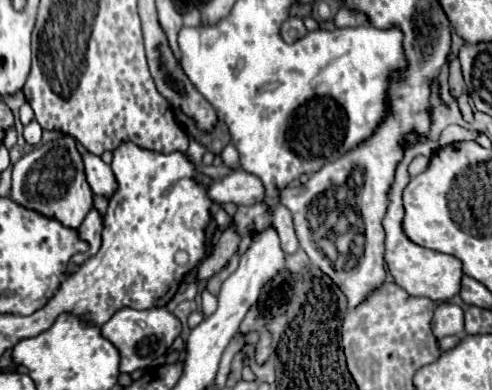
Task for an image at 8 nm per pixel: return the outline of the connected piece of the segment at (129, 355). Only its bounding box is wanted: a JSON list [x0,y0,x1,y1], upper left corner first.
[102,308,182,372]

